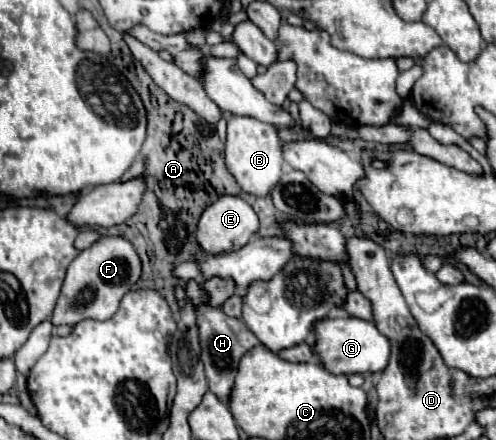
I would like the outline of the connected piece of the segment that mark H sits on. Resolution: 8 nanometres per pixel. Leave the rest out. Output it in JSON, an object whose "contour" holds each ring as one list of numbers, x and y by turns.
{"contour":[[189,279,185,283,185,293,187,293,187,301,195,307,195,315,197,315,197,331,199,331,199,339,201,339,201,361,205,365,205,377,207,377,207,383,209,383,209,391,217,393,217,397,221,397,221,401,227,401,241,357,249,349,257,347,259,339,247,329,243,319,229,317,229,315,223,313,223,309,211,307,209,295,203,289,201,281]]}

